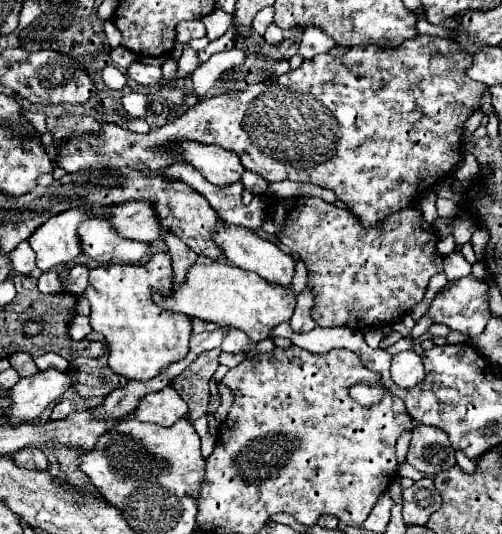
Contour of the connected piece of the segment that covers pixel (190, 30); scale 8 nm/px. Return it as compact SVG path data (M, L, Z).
M192 19L192 21L182 21L176 25L176 41L180 43L188 43L192 39L200 39L206 35L204 23L200 19Z

